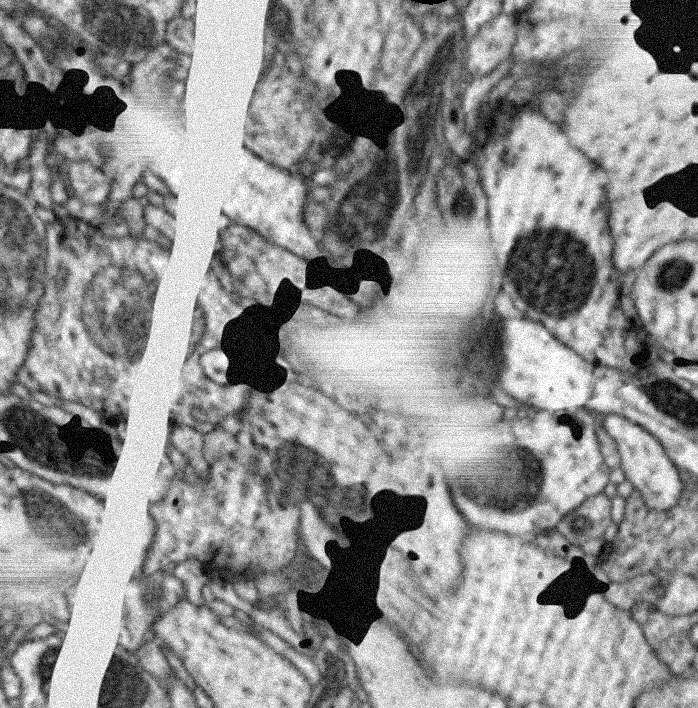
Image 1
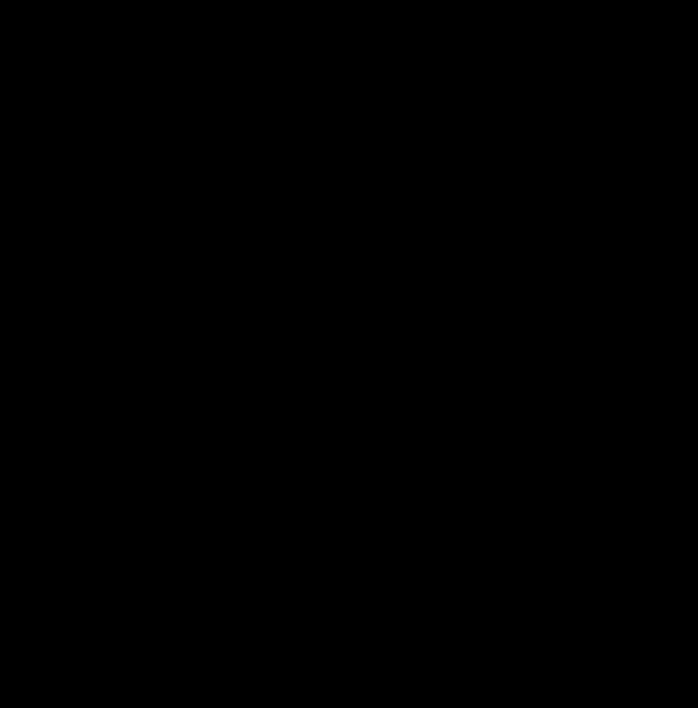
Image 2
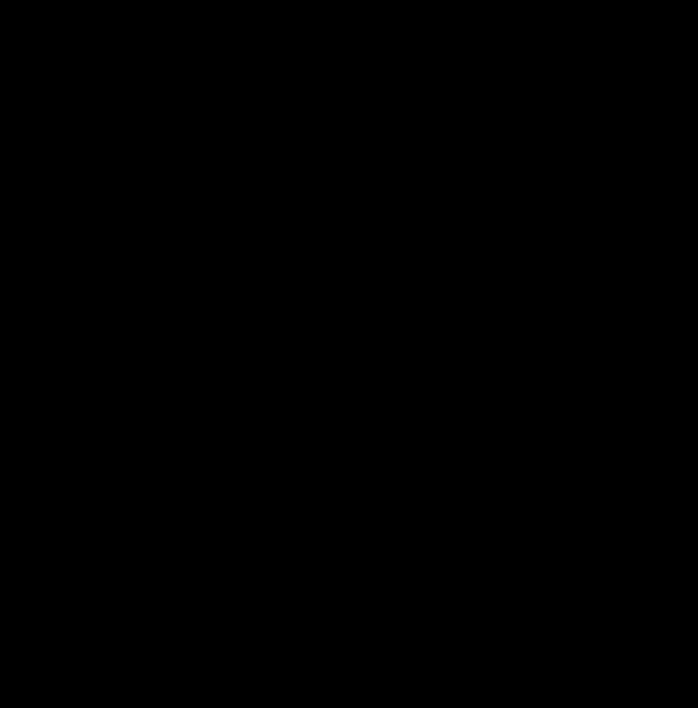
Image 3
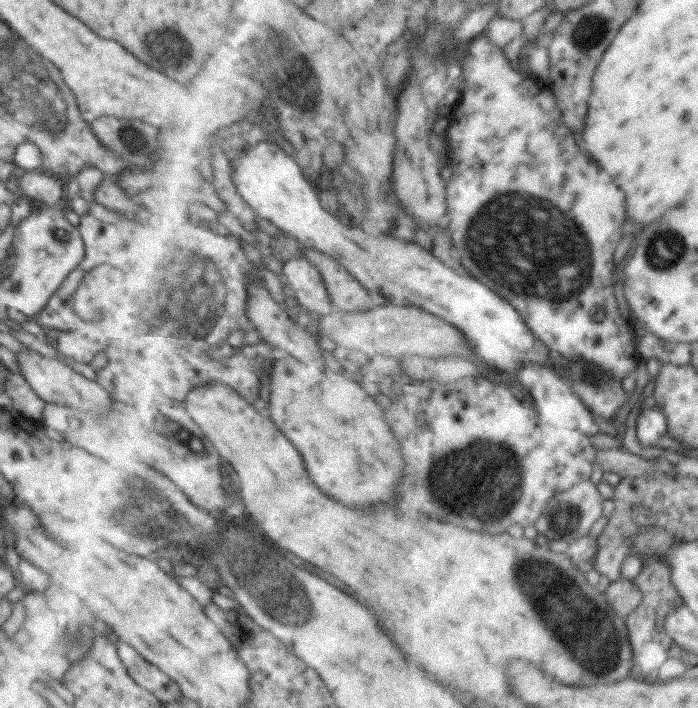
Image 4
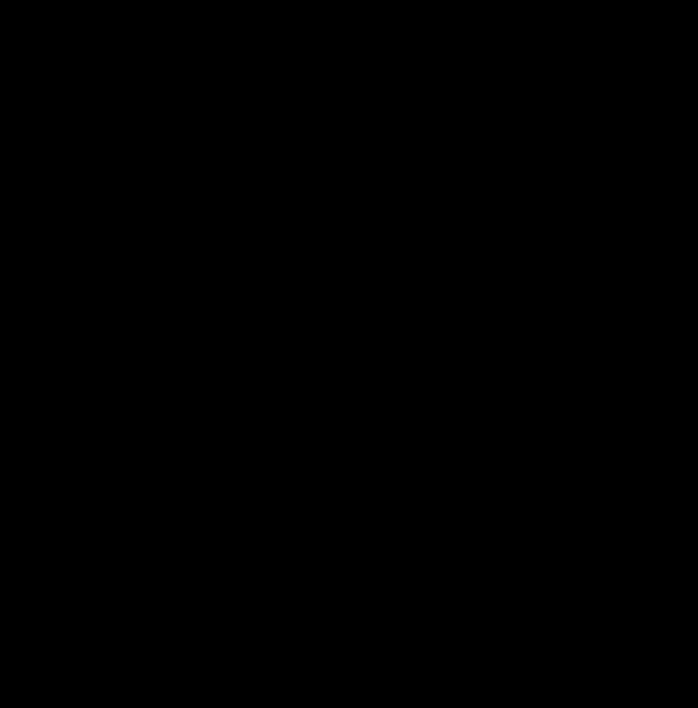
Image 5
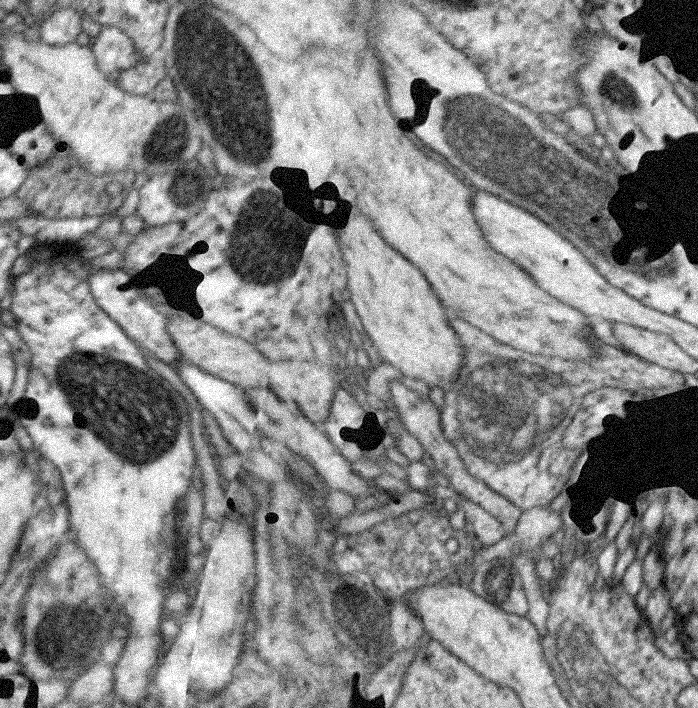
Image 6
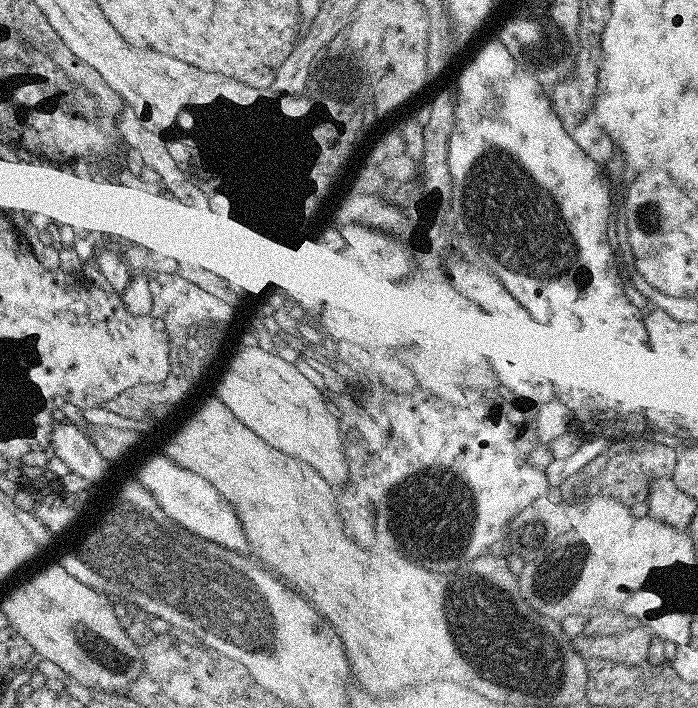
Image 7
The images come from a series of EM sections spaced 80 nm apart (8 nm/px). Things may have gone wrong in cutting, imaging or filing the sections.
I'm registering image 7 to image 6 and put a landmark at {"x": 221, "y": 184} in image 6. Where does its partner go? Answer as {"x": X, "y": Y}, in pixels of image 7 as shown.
{"x": 501, "y": 552}

